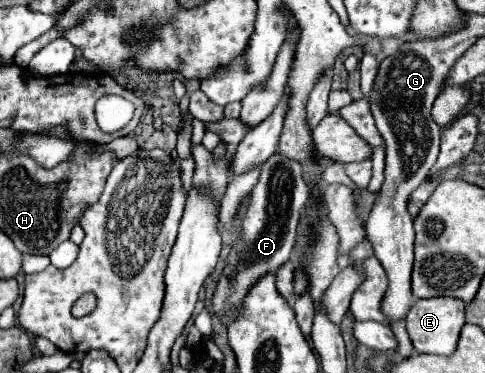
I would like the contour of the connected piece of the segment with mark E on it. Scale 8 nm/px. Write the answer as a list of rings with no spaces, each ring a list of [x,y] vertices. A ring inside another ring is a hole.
[[[432,297],[432,299],[418,299],[406,317],[406,329],[410,333],[410,341],[418,353],[436,353],[436,355],[450,355],[456,349],[458,335],[464,321],[466,303],[454,297]]]

